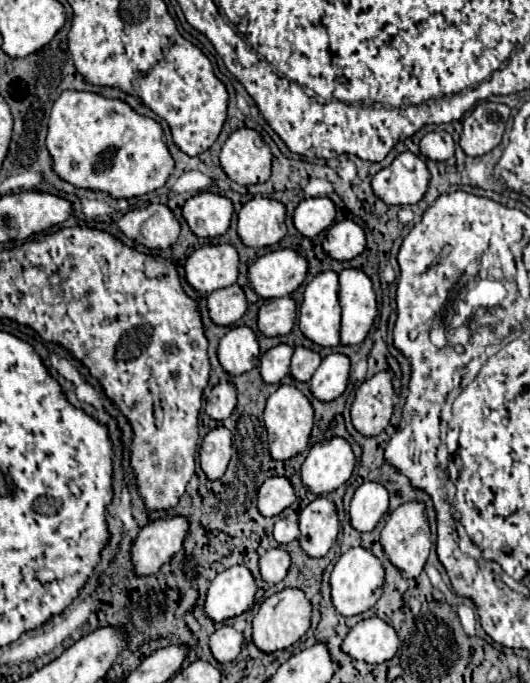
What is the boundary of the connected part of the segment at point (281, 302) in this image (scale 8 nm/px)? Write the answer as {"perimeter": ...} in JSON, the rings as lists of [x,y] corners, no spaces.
{"perimeter":[[[291,296],[271,298],[259,308],[259,330],[265,336],[281,336],[289,334],[297,320],[295,300]]]}

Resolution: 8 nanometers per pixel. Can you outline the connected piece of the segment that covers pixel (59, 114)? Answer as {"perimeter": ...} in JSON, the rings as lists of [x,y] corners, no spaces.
{"perimeter":[[[67,90],[55,100],[47,132],[47,150],[51,152],[55,172],[63,180],[79,188],[103,190],[113,198],[133,198],[161,188],[175,166],[175,160],[163,140],[163,128],[159,122],[135,112],[123,100],[105,98],[95,92]]]}

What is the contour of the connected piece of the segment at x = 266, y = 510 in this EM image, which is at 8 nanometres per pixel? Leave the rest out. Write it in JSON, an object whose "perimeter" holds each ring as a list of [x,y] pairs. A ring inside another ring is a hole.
{"perimeter":[[[273,476],[267,478],[259,488],[259,512],[263,516],[277,516],[285,508],[289,508],[295,502],[295,490],[289,478],[285,476]]]}

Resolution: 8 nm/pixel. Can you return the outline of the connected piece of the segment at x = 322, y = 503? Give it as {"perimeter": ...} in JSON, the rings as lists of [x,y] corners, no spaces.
{"perimeter":[[[317,496],[303,508],[299,516],[299,530],[301,548],[313,558],[323,558],[339,534],[335,504],[325,496]]]}

